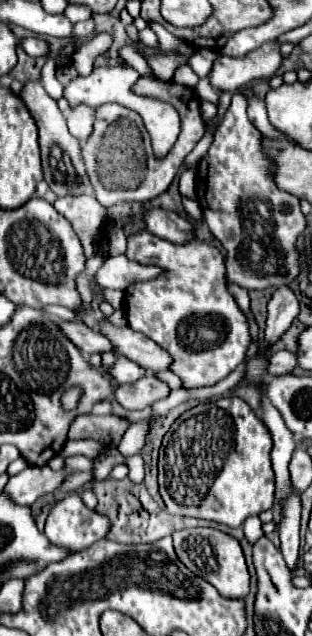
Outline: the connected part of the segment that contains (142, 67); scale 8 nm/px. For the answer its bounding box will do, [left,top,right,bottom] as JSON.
[120,45,154,77]

